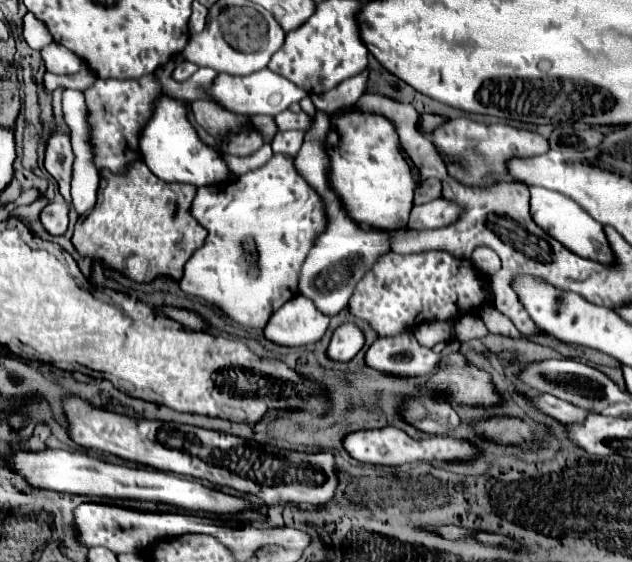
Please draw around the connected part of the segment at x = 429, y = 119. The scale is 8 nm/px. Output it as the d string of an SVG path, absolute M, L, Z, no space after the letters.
M423 113L423 115L419 117L419 123L421 123L423 133L431 133L431 129L435 129L437 125L441 125L443 121L447 121L447 119L441 117L441 115L429 115L429 113Z

